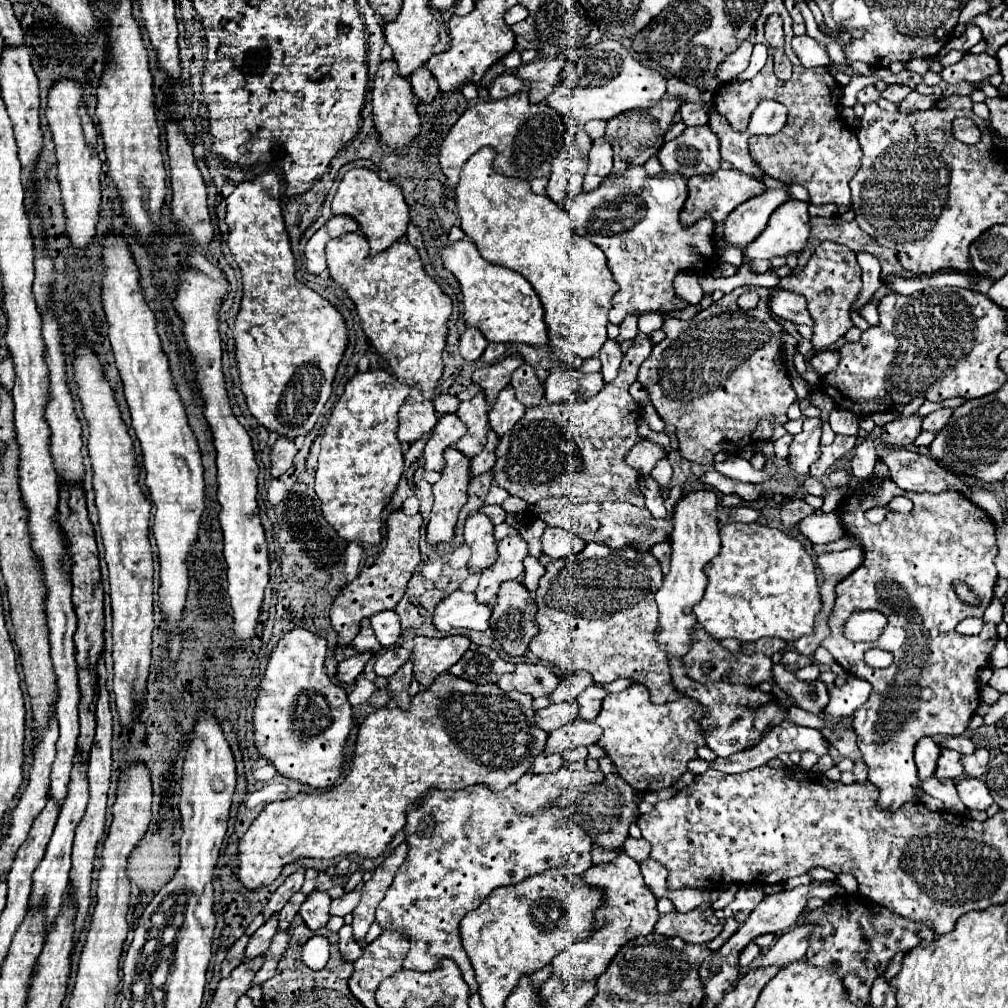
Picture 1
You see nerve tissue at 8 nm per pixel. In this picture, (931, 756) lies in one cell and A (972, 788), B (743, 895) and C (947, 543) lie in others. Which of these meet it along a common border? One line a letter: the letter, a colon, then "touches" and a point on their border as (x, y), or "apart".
A: apart
B: apart
C: touches (913, 755)

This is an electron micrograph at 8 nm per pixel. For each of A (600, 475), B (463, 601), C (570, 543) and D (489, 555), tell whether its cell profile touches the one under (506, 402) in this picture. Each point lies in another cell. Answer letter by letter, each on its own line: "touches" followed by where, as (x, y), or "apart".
A: touches (515, 423)
B: apart
C: apart
D: apart

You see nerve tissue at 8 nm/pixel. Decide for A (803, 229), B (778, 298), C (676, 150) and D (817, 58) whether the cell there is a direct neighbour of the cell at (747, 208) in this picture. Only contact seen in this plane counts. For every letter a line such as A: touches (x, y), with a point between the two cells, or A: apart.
A: touches (766, 224)
B: apart
C: apart
D: apart

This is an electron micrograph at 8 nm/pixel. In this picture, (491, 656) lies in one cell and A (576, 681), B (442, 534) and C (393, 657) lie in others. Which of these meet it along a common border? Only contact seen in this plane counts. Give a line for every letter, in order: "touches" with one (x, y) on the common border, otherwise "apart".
A: apart
B: apart
C: apart

